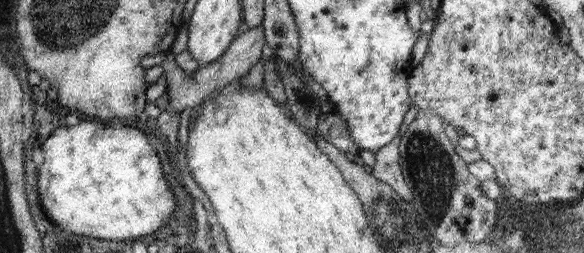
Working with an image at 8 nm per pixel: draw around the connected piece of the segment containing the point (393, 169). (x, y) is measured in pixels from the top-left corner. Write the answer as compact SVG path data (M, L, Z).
M401 135L396 137L396 140L392 140L387 147L380 148L380 151L375 153L376 162L372 165L371 173L378 180L389 184L398 196L411 201L413 199L412 190L406 184L403 172L399 169L400 140L402 140Z

